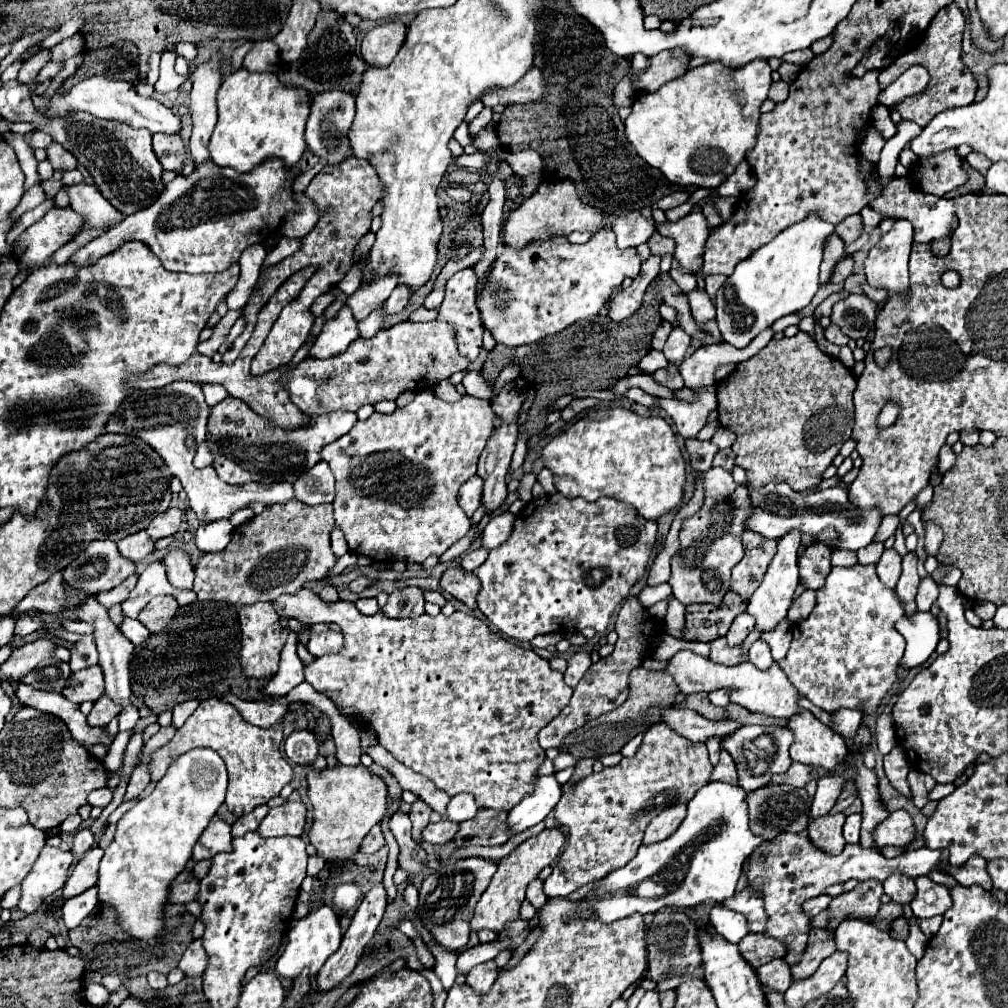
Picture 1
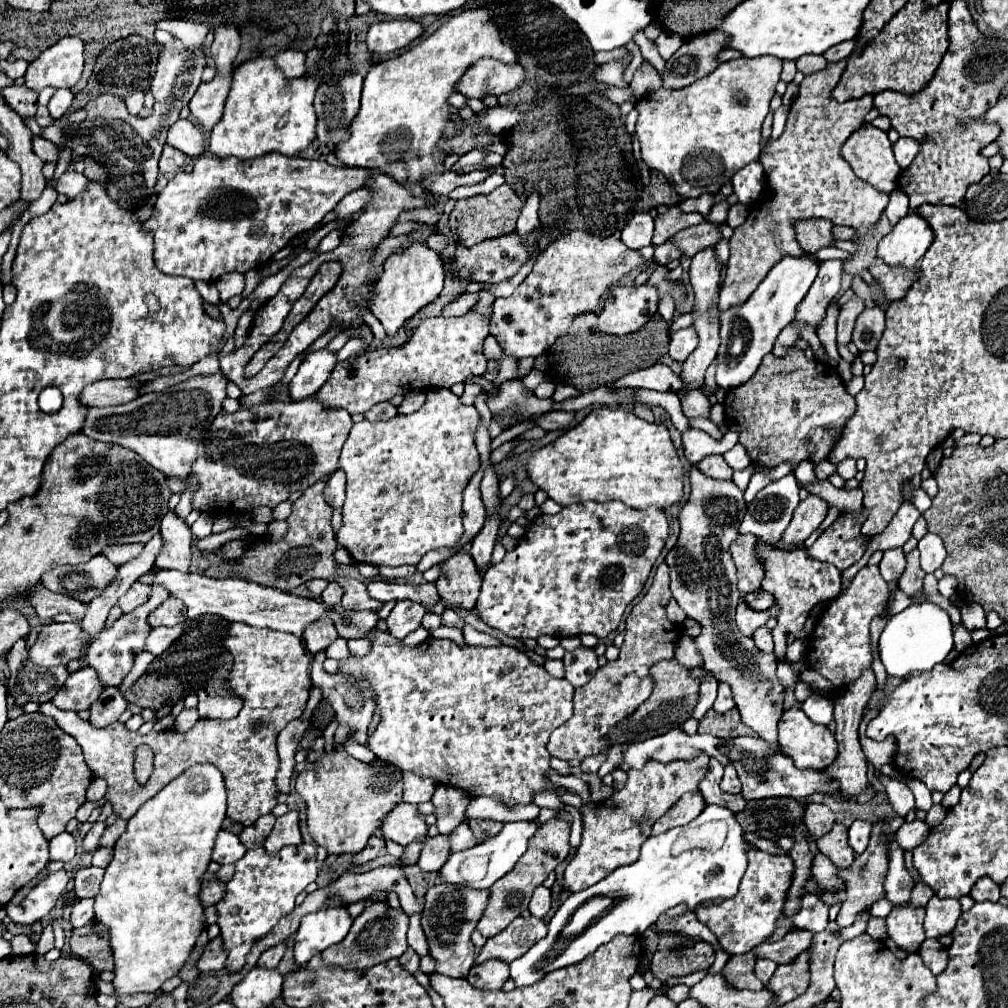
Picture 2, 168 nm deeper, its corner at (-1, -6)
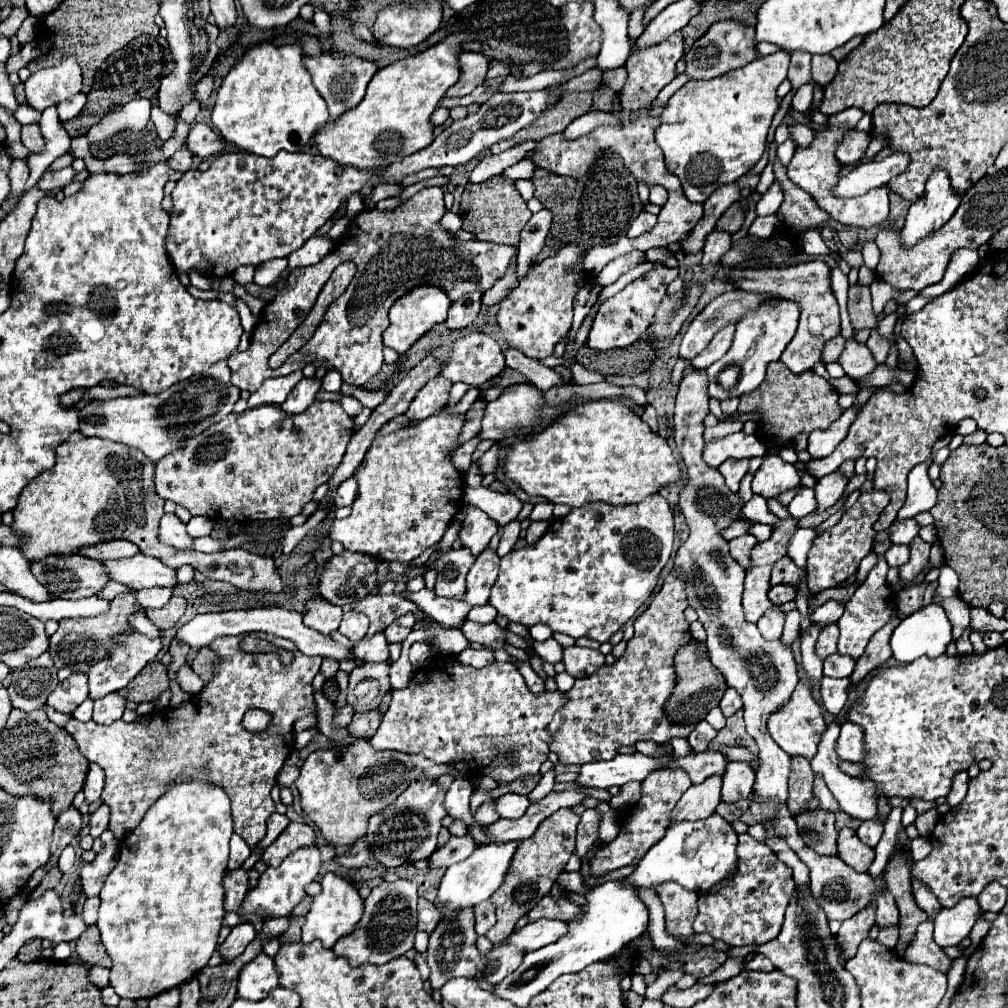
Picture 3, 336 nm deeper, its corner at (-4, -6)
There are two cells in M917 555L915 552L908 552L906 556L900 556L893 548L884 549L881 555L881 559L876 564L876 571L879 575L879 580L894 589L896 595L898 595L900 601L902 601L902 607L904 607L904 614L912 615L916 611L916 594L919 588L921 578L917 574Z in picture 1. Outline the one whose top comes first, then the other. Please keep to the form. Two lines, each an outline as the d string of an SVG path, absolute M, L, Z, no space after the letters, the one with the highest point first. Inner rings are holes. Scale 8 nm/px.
M890 548L890 550L884 549L881 559L876 564L876 571L879 575L879 580L885 586L895 589L899 577L902 574L902 556L893 548Z
M908 552L906 556L902 556L902 574L894 589L902 601L904 614L908 615L912 615L916 611L915 599L919 583L922 580L917 574L917 559L915 552Z

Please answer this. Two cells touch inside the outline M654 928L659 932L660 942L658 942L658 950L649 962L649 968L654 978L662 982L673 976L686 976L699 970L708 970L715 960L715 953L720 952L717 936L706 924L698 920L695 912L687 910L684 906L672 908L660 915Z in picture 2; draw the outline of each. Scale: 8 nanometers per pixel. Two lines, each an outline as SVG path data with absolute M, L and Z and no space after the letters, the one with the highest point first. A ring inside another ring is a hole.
M684 906L670 909L667 913L660 915L655 922L654 928L659 933L682 932L686 936L702 939L711 944L715 952L720 952L720 944L717 936L710 928L698 920L695 912L687 910Z
M682 932L659 935L658 950L649 962L654 978L666 982L673 976L686 976L712 966L716 952L711 944Z

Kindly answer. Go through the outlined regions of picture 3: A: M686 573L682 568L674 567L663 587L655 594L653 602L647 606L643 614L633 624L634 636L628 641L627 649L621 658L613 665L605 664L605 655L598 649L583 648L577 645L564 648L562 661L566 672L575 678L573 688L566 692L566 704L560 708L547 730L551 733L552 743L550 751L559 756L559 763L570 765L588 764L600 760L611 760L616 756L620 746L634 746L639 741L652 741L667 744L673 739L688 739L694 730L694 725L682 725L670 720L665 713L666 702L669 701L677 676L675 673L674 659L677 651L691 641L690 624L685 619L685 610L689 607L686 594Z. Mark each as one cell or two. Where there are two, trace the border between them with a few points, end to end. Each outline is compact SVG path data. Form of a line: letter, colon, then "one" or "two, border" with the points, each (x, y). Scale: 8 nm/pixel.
A: two, border (605, 665), (602, 665), (589, 675), (576, 679)

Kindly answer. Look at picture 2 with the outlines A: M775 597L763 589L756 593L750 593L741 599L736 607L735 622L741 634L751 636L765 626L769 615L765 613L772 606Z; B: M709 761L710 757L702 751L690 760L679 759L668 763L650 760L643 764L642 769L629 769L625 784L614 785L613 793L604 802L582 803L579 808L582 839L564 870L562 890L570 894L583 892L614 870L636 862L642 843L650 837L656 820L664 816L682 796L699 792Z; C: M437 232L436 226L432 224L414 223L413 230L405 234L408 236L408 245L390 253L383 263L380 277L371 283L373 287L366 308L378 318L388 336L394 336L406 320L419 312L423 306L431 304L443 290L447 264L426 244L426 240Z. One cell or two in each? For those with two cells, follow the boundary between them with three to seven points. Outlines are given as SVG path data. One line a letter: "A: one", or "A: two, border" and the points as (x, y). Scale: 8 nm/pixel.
A: two, border (742, 597), (744, 604), (749, 608), (764, 611)
B: one
C: one

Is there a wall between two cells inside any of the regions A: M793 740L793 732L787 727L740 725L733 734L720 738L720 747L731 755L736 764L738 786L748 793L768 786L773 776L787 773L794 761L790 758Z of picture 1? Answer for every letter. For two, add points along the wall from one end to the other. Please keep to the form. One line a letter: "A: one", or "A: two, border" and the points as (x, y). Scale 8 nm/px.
A: one

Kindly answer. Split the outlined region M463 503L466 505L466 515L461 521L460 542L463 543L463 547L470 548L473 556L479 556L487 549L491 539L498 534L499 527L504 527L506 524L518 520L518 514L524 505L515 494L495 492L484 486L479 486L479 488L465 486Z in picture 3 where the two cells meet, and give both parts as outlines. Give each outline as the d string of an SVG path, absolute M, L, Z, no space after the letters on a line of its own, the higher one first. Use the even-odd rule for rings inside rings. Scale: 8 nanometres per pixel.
M464 487L464 505L475 505L483 510L491 521L500 527L518 520L518 514L523 507L522 500L512 493L500 493L490 490L489 487L479 488Z
M466 505L466 515L461 521L460 542L463 547L470 548L473 556L479 556L484 552L491 539L498 534L499 525L489 519L489 516L475 507L475 505Z

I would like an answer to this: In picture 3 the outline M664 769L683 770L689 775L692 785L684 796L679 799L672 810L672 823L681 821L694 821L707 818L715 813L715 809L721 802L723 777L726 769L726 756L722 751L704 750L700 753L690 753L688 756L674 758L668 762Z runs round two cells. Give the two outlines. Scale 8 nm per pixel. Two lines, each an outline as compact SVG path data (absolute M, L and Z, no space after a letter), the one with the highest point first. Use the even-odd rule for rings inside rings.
M704 750L700 753L690 753L688 756L674 758L668 762L664 769L683 770L689 775L692 785L699 785L710 775L724 775L726 769L726 756L722 751Z
M710 775L699 785L691 785L672 810L672 823L707 818L721 802L723 777Z

